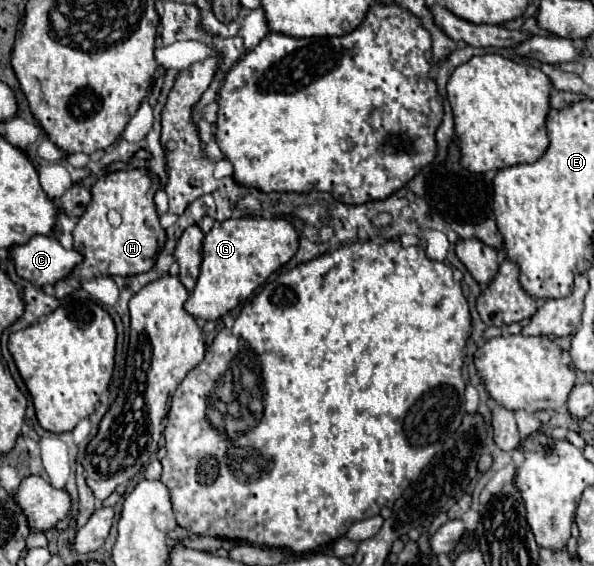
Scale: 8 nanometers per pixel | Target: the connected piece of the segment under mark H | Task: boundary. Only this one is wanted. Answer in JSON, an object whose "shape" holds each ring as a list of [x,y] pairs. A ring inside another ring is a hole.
{"shape":[[[138,168],[112,172],[92,186],[92,200],[72,232],[74,248],[84,254],[82,264],[72,270],[72,278],[86,282],[96,276],[132,276],[154,268],[156,256],[166,244],[166,232],[160,226],[154,204],[158,186],[160,182],[152,172]],[[110,208],[118,210],[122,216],[122,224],[118,228],[106,220]]]}

